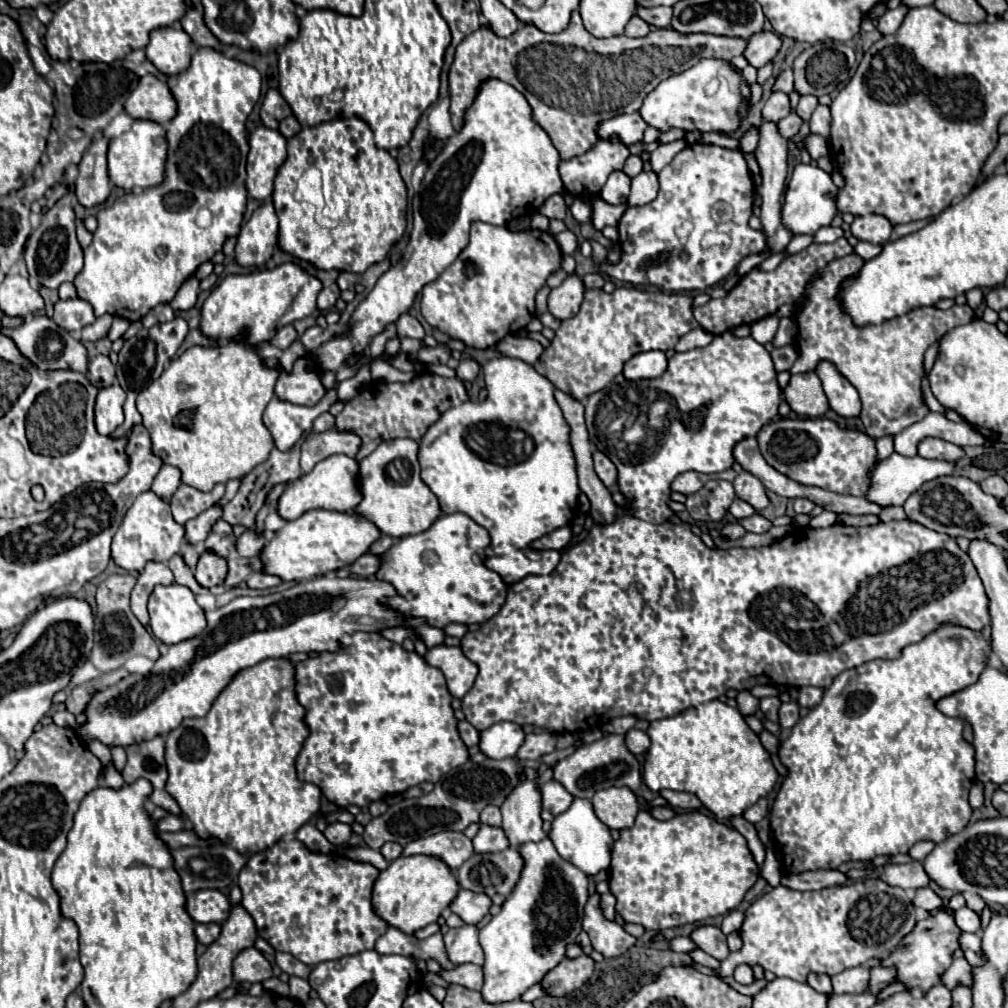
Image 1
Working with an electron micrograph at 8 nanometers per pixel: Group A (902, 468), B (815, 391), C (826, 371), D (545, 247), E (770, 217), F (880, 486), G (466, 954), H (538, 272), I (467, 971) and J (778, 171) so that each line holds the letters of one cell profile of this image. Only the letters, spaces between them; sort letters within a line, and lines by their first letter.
A F
B
C
D H
E J
G
I

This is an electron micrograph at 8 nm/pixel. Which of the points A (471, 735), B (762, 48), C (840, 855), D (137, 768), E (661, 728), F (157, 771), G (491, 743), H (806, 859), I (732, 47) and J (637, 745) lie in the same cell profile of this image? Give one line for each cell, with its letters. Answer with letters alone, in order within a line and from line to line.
A
B
C H
D F
E
G
I
J

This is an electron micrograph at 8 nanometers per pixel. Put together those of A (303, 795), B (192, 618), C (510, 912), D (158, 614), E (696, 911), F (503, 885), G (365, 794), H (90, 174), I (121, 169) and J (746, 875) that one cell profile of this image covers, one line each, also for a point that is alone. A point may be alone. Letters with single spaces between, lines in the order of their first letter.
A
B D
C
E J
F
G
H
I

